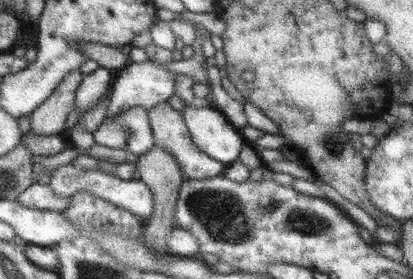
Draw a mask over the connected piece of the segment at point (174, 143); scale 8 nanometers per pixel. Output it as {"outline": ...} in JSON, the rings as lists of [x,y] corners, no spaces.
{"outline":[[[158,102],[149,108],[147,116],[154,145],[169,152],[188,179],[206,180],[225,173],[227,166],[207,157],[193,145],[182,118],[182,111],[174,110],[167,102]]]}

